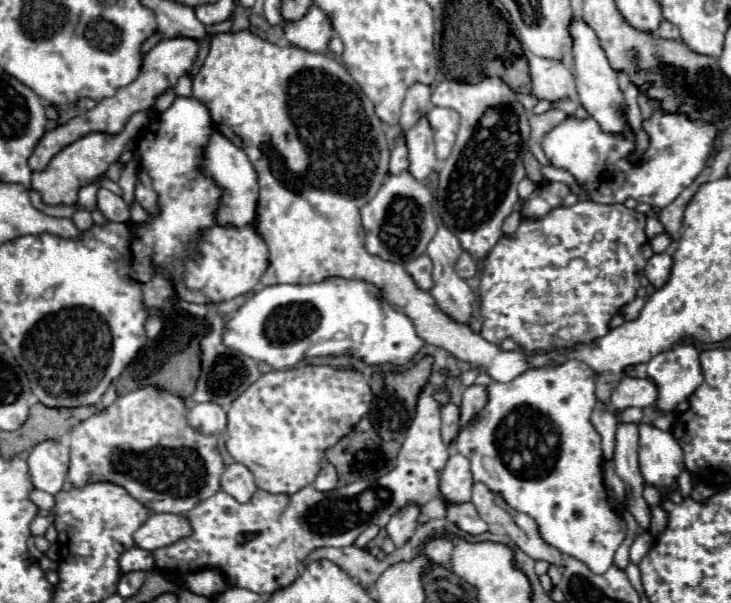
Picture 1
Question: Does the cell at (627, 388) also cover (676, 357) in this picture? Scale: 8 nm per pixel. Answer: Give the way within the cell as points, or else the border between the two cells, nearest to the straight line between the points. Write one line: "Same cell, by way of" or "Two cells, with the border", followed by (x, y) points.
Two cells, with the border (625, 376), (630, 376), (633, 378), (646, 378), (652, 381), (653, 384), (656, 384), (658, 388), (658, 398), (655, 405)

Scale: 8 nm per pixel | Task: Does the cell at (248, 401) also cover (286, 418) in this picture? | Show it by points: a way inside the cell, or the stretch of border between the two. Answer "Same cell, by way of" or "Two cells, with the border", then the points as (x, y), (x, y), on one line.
Same cell, by way of (260, 421)

